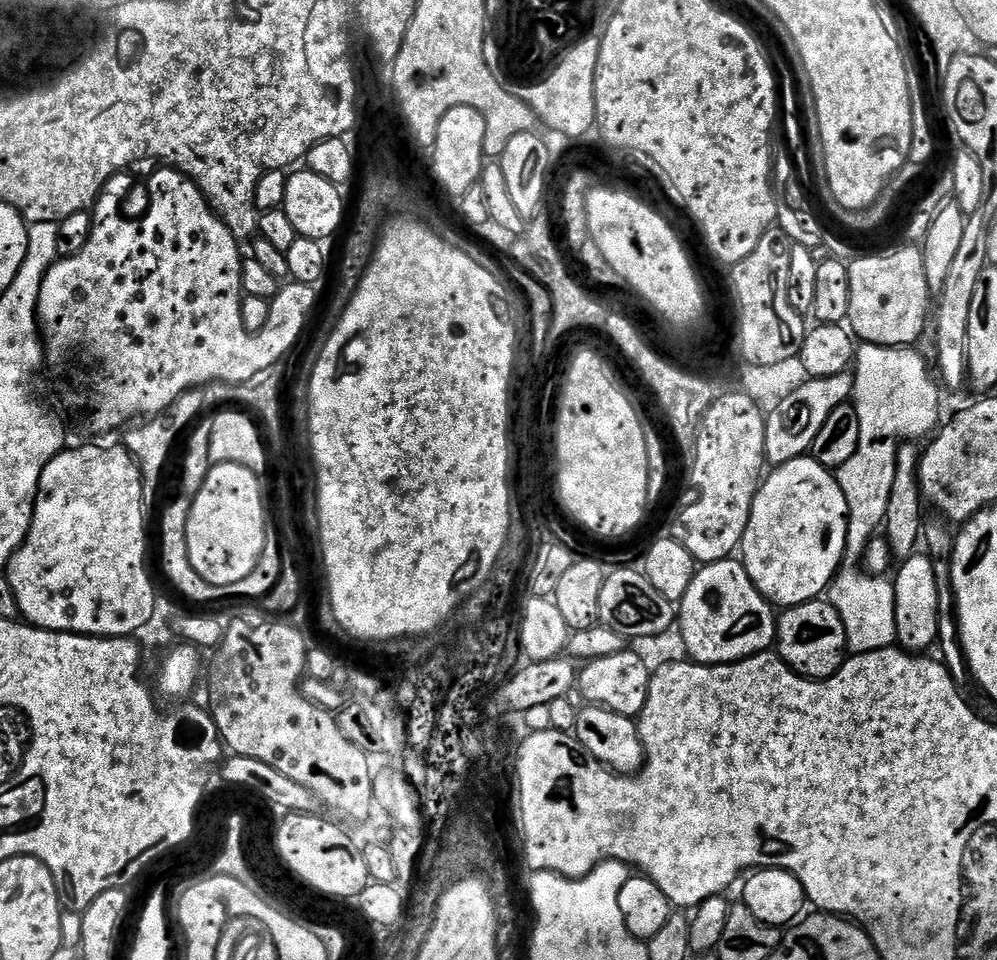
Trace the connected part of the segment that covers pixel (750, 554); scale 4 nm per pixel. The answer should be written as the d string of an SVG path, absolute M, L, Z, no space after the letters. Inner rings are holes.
M807 455L779 465L763 477L756 489L750 522L746 522L746 534L740 543L738 556L746 574L750 574L750 582L754 582L769 604L783 610L823 597L843 565L847 546L846 494L842 494L835 475Z

